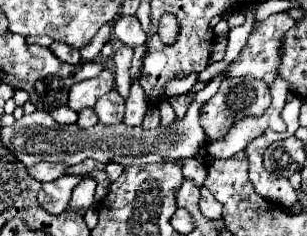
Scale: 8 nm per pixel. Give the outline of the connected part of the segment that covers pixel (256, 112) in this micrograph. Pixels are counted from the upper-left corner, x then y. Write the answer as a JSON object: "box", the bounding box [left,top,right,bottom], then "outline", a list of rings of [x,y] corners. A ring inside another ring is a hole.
{"box":[201,77,271,141],"outline":[[[227,77],[219,91],[205,103],[205,107],[201,107],[201,127],[205,129],[209,141],[217,141],[223,139],[225,133],[229,133],[229,127],[235,125],[237,121],[245,119],[245,117],[261,117],[265,113],[265,109],[271,103],[271,95],[269,95],[269,87],[267,83],[261,83],[259,79],[235,79],[235,77]]]}

